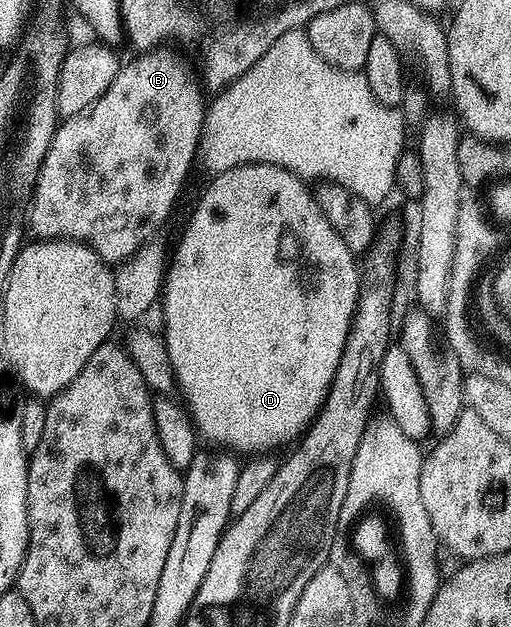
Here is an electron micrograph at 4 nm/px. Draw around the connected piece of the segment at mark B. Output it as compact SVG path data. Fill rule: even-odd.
M159 47L149 51L141 52L135 61L130 61L121 66L116 75L116 79L112 83L112 87L108 87L108 91L104 95L100 95L100 99L96 99L96 103L81 113L79 117L65 118L59 124L58 130L54 133L52 143L48 147L48 155L44 159L44 163L38 172L38 182L28 198L28 206L30 205L30 225L28 221L28 229L35 234L38 239L65 239L67 241L82 241L84 244L96 251L96 255L100 255L103 261L107 263L121 263L127 261L142 244L151 240L155 236L154 233L166 220L170 217L170 212L174 209L174 204L178 201L178 196L182 193L182 184L186 181L186 176L190 173L190 164L195 164L196 154L198 151L198 140L202 138L202 121L206 117L207 102L202 101L203 86L200 84L199 78L190 70L190 65L182 57L177 57L173 53L175 50L170 47Z

